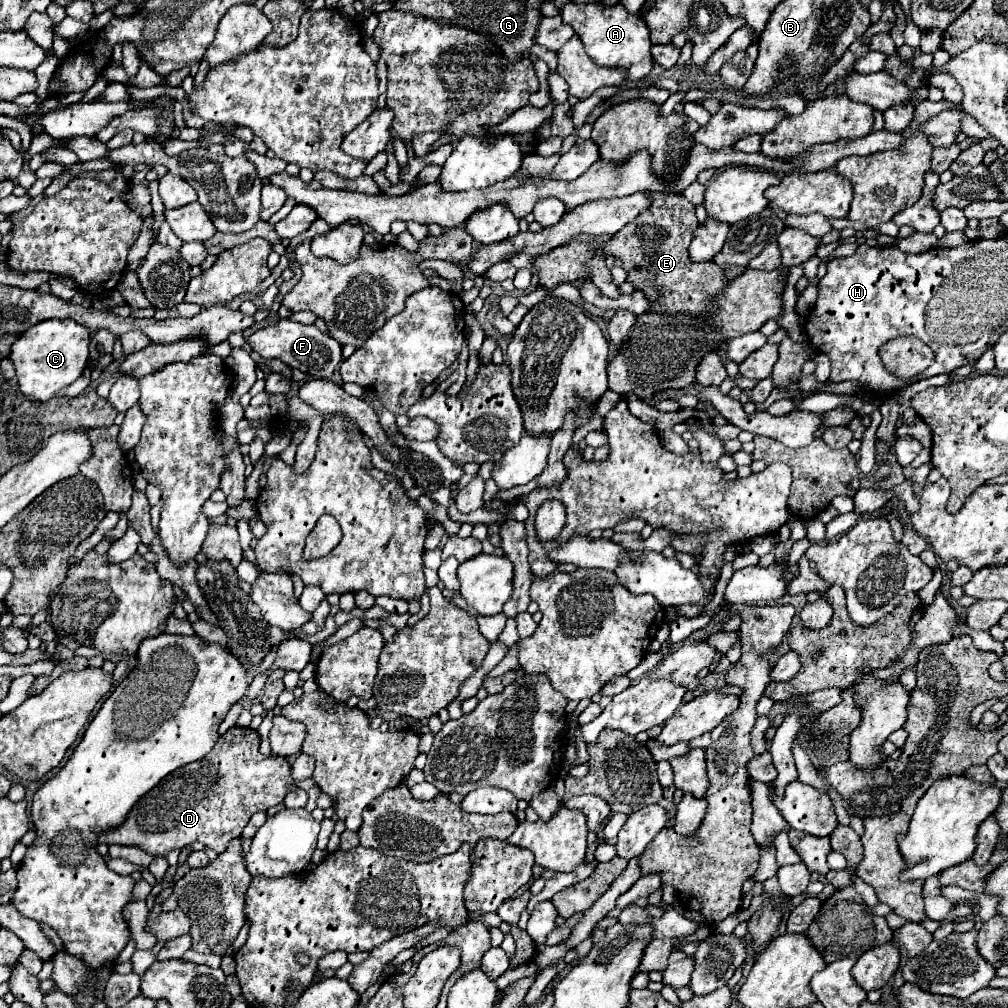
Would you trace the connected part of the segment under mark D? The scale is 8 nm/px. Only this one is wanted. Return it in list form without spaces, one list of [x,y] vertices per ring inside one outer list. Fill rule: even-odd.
[[[234,726],[218,738],[216,746],[212,748],[212,752],[206,758],[202,758],[198,762],[190,762],[190,764],[174,770],[156,786],[156,792],[152,788],[144,798],[140,798],[140,802],[130,810],[126,822],[120,828],[102,834],[100,842],[108,844],[108,846],[110,844],[138,846],[152,856],[166,856],[168,852],[180,850],[190,842],[202,842],[220,854],[228,848],[228,842],[232,838],[238,838],[242,834],[242,830],[248,824],[252,814],[266,812],[270,806],[280,804],[284,800],[284,796],[296,788],[298,786],[294,784],[294,780],[290,776],[290,764],[286,762],[286,758],[284,756],[266,758],[264,754],[260,754],[258,732],[252,728]]]

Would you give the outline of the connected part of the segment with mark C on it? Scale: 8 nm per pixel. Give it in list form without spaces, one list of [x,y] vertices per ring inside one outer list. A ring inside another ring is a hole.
[[[72,318],[42,320],[40,324],[32,326],[10,348],[10,358],[16,366],[20,392],[42,402],[54,398],[56,392],[68,388],[76,378],[82,376],[84,368],[88,366],[90,342],[92,338],[88,328],[76,324]]]

